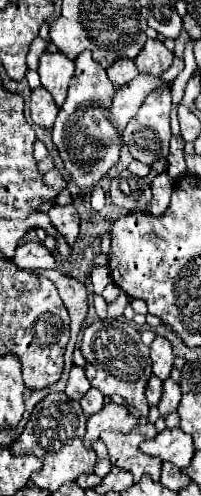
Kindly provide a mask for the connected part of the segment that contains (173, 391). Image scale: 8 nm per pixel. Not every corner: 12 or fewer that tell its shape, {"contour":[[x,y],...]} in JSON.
{"contour":[[173,379],[163,381],[157,405],[161,417],[177,411],[181,389]]}

